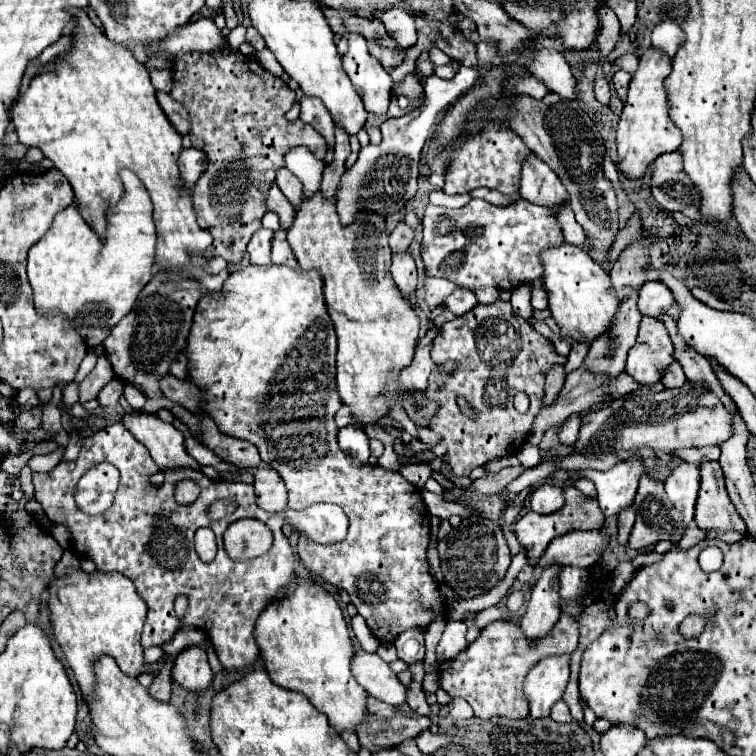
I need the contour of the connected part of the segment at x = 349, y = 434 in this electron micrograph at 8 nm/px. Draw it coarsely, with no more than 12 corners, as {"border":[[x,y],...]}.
{"border":[[359,423],[339,429],[339,445],[363,463],[369,437]]}

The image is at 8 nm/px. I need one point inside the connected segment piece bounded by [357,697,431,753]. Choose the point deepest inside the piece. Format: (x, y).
(386, 726)

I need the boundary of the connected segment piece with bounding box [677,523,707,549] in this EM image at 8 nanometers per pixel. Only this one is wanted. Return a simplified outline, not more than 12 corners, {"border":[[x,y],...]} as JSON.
{"border":[[691,523],[677,547],[689,549],[707,537],[703,529]]}

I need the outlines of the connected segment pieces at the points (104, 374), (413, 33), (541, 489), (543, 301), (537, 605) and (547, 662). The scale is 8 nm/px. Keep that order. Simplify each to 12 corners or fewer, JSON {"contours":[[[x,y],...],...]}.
{"contours":[[[101,355],[95,369],[83,379],[81,399],[95,399],[113,377],[111,363]],[[407,5],[379,15],[395,49],[417,43],[417,29]],[[537,485],[531,493],[535,513],[551,515],[563,507],[563,487]],[[531,291],[533,309],[547,309],[547,291]],[[559,569],[533,587],[521,631],[545,637],[561,615]],[[571,655],[539,661],[525,679],[531,717],[549,717]]]}

